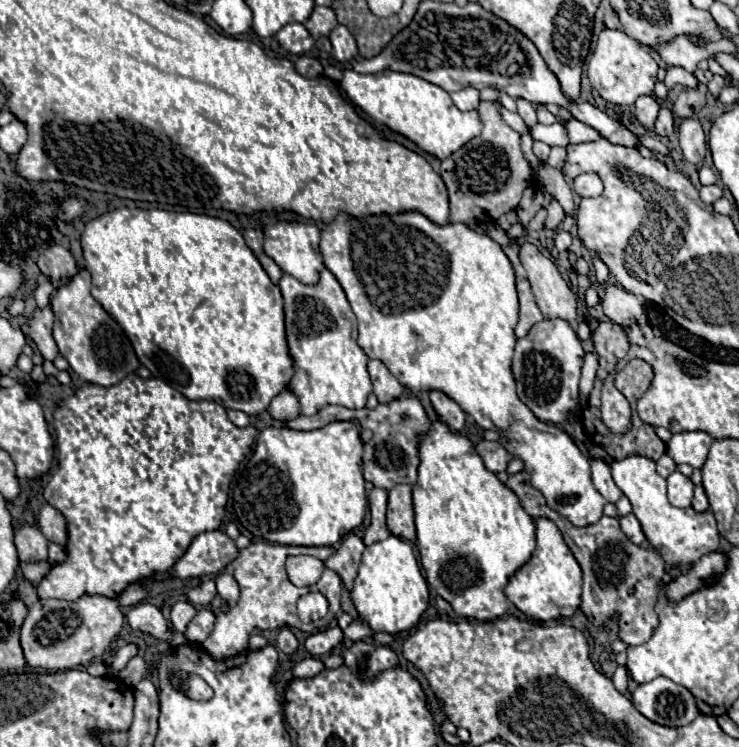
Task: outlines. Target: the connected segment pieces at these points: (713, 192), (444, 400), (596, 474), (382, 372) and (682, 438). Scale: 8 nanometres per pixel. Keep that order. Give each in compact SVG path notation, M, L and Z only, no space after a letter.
M708 185L708 187L702 187L700 189L700 199L706 203L706 205L712 205L716 199L722 197L722 189L718 185Z
M430 391L430 401L432 401L432 407L438 413L440 421L444 421L452 433L458 433L464 427L466 413L450 397L446 397L440 391Z
M592 459L590 465L592 465L592 481L594 481L594 487L600 491L600 495L606 501L616 503L620 499L622 491L616 487L608 463L606 461L600 461L600 459Z
M372 359L368 361L368 371L370 371L370 377L372 377L372 383L374 383L374 395L378 397L380 403L390 403L394 399L398 399L404 391L404 387L398 383L398 379L386 369L384 363Z
M684 431L672 435L672 439L666 443L666 453L680 465L688 463L692 467L702 467L708 449L712 445L712 437L704 431Z

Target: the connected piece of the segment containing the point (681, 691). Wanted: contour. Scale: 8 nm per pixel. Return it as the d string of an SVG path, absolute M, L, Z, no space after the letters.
M666 677L638 685L632 693L632 703L650 721L668 727L688 725L700 713L694 695Z

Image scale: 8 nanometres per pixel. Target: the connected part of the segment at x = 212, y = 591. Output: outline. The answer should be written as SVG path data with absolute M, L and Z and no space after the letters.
M206 579L200 585L196 585L194 589L190 589L188 601L194 603L194 605L208 607L210 601L214 599L214 595L216 595L216 583L214 583L214 579Z

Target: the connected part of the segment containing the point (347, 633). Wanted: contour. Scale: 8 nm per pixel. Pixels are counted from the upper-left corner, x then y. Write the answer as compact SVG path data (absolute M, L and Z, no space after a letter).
M354 621L344 629L344 639L350 639L350 641L366 639L366 637L372 637L372 635L374 635L374 631L364 621Z

